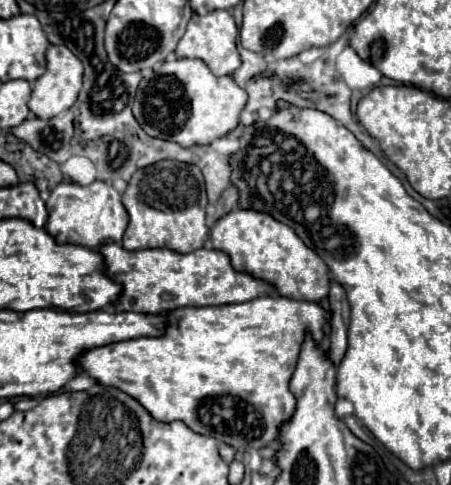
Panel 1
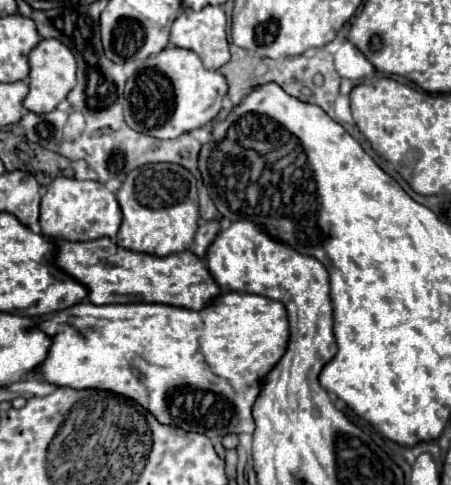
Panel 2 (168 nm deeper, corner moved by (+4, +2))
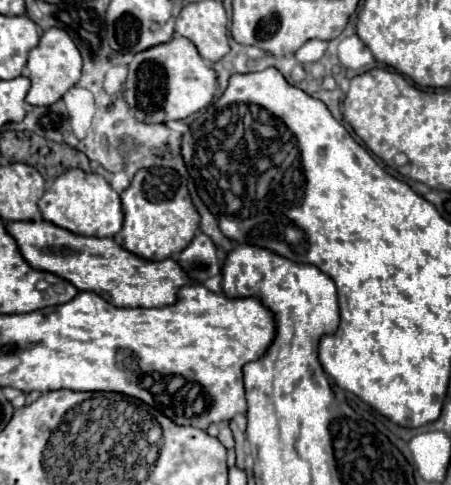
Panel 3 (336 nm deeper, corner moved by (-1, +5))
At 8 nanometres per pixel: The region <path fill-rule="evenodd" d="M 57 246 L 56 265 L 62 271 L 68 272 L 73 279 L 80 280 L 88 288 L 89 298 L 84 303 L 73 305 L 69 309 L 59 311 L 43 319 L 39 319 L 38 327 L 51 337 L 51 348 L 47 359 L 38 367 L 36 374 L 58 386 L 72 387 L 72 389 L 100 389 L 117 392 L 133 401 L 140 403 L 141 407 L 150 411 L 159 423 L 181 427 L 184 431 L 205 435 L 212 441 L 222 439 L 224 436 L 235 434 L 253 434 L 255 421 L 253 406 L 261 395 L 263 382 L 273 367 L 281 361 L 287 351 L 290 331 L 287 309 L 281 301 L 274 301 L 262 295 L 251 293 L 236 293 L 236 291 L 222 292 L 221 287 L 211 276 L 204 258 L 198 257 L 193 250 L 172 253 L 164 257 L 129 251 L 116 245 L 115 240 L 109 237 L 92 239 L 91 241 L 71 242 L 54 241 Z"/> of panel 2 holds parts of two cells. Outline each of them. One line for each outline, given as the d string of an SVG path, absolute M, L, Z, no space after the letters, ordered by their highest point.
M109 237L91 241L54 241L57 246L56 265L80 280L88 288L90 303L95 305L159 303L192 311L201 311L222 295L222 289L211 276L204 258L193 250L164 257L129 251L116 245Z
M236 291L222 292L222 295L219 295L212 305L206 307L206 309L201 309L201 311L192 311L192 309L159 303L95 305L86 300L84 303L78 303L78 305L69 307L69 309L39 319L38 327L52 339L47 359L38 367L36 372L45 381L58 386L72 387L72 389L100 389L117 392L118 395L124 395L140 403L141 407L150 411L159 423L181 427L184 431L205 435L212 441L231 434L238 436L239 434L253 434L255 432L253 406L261 395L263 382L267 375L285 355L290 338L288 313L281 301L274 301L262 297L262 295L251 293L236 293Z

